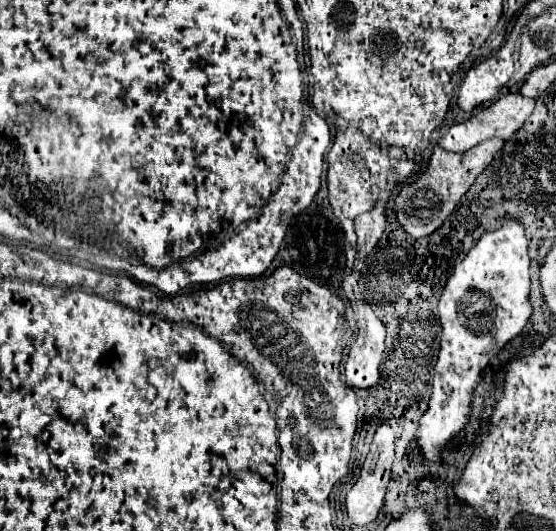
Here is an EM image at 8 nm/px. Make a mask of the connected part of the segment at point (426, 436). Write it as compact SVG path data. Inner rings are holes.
M514 217L506 219L502 227L484 233L466 253L464 261L454 265L438 301L438 321L442 325L442 335L440 335L440 353L432 377L430 407L426 415L420 419L420 427L414 437L414 443L424 453L424 459L438 459L444 445L468 425L470 401L472 401L470 391L480 383L480 375L488 367L490 359L510 339L520 335L522 327L528 323L532 315L532 307L528 301L530 295L528 267L530 267L530 257L528 257L528 241L524 235L524 225L520 223L520 219Z

